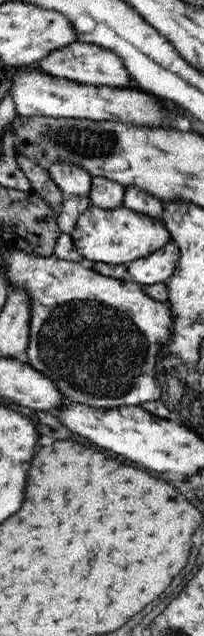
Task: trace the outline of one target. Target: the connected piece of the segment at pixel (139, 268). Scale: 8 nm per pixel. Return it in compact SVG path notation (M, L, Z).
M170 240L151 255L128 263L128 278L140 285L166 283L179 266L180 254L178 245Z

